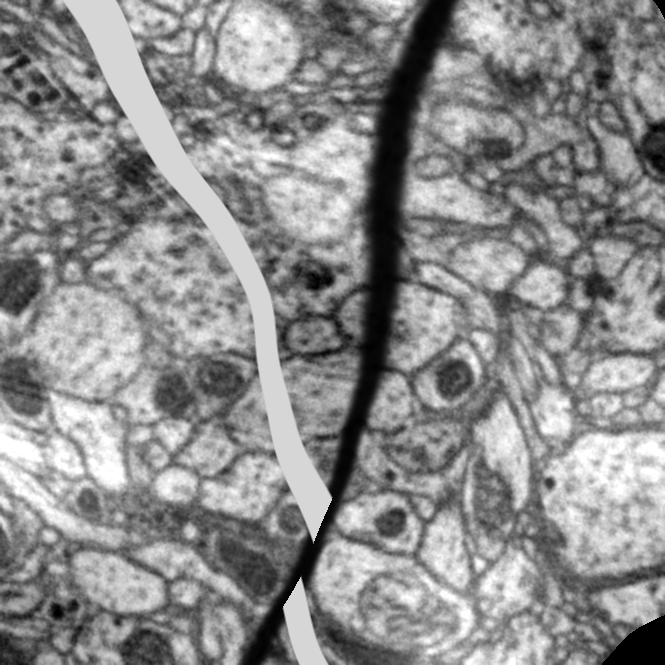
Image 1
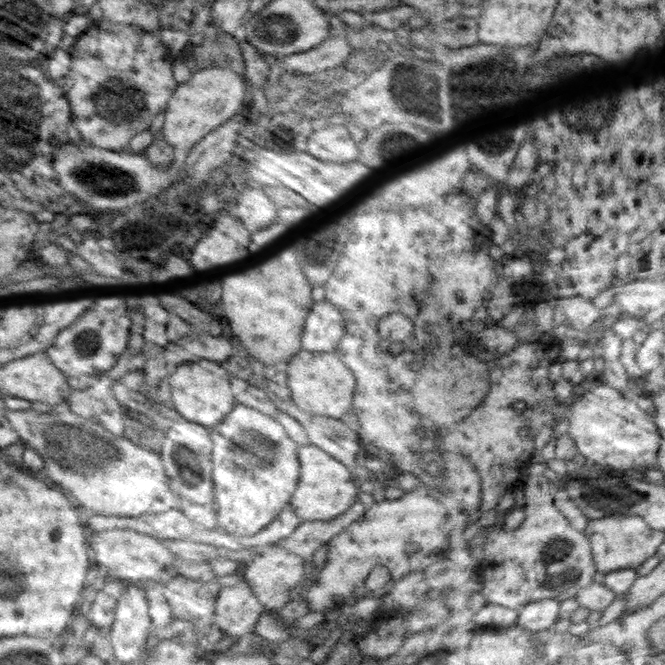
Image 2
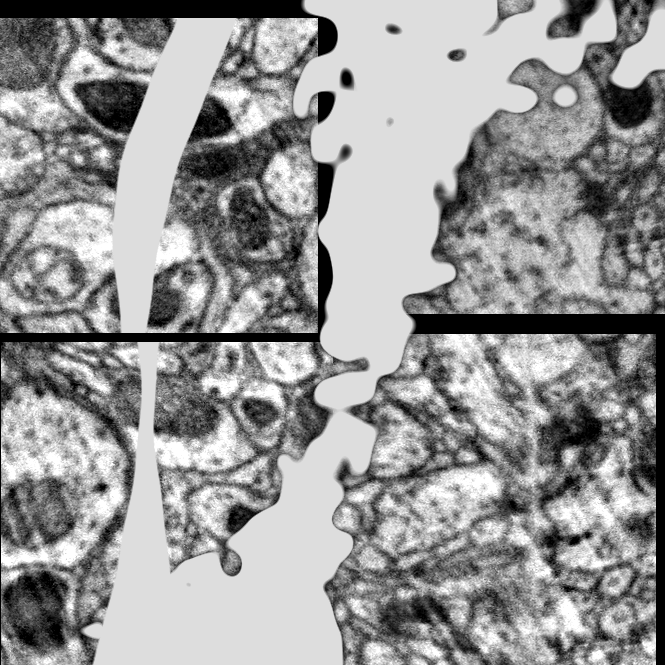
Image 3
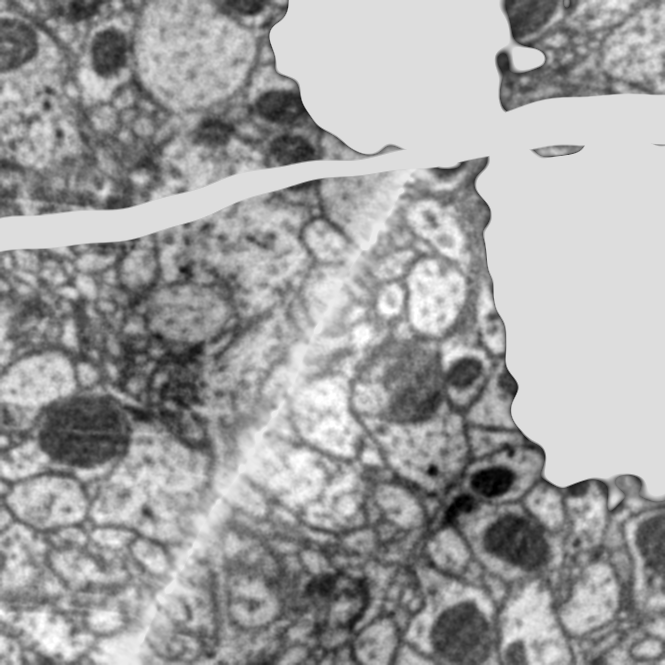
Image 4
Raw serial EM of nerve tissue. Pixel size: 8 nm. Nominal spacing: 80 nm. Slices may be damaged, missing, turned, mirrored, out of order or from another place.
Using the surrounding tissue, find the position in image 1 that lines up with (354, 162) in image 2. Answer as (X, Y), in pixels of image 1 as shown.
(62, 432)

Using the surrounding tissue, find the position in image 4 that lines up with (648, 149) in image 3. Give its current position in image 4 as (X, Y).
(92, 104)

